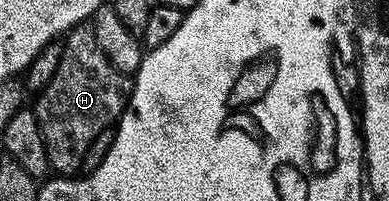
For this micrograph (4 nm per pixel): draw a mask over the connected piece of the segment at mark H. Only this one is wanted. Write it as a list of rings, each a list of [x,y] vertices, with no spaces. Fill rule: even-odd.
[[[78,25],[64,36],[59,69],[36,96],[37,120],[47,149],[47,161],[58,176],[73,177],[81,170],[83,155],[95,137],[112,128],[129,101],[126,76],[117,71],[99,49],[92,26]]]

